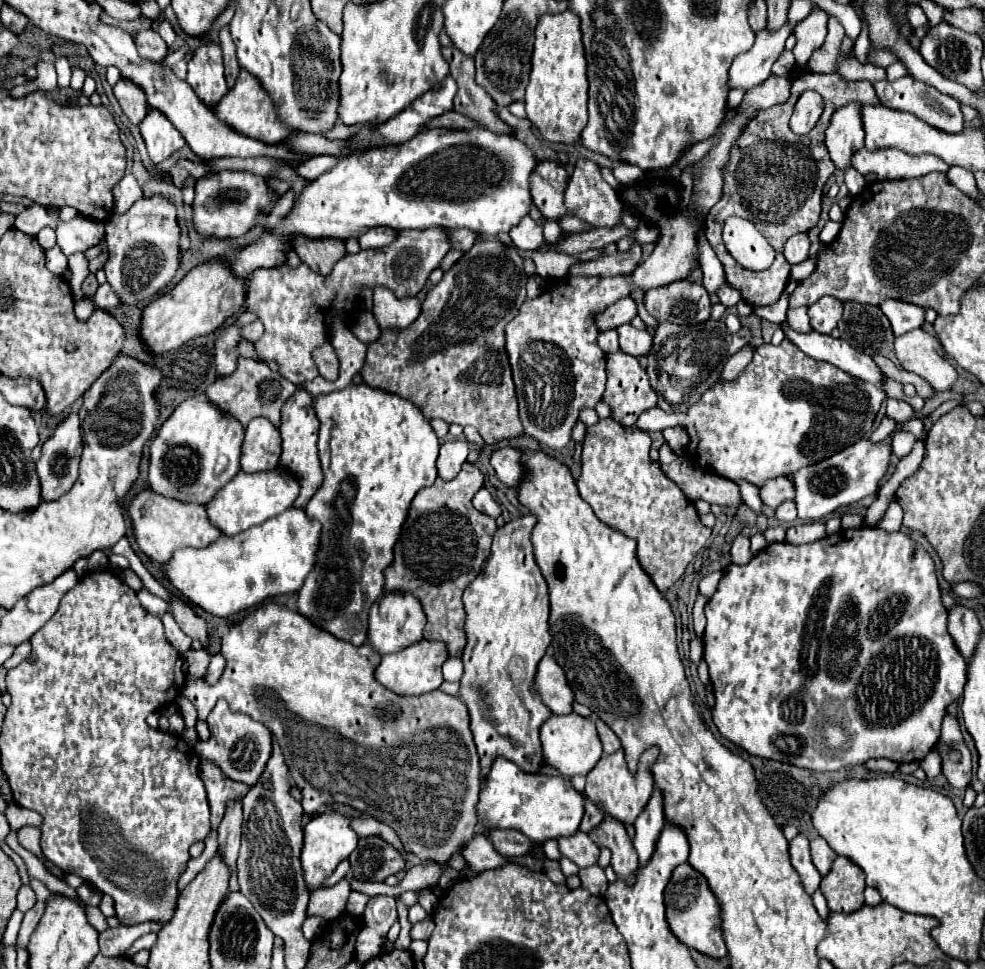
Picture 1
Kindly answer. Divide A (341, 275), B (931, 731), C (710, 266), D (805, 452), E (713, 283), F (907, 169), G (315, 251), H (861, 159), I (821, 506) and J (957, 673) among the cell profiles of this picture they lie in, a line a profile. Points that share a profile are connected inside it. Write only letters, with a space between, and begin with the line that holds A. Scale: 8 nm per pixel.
A
B J
C E
D
F H
G
I

